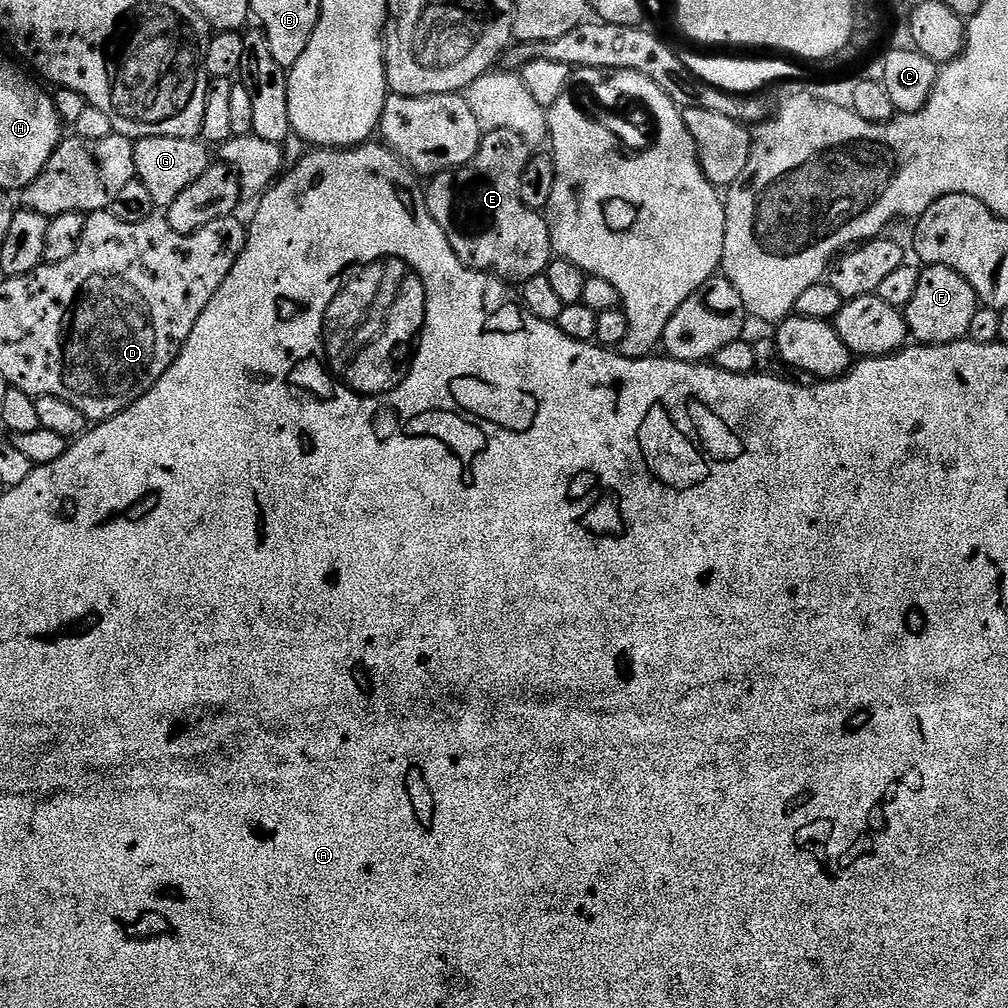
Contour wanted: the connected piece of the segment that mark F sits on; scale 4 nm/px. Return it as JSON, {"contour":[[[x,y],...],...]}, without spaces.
{"contour":[[[930,264],[921,271],[918,290],[914,290],[914,298],[910,298],[910,302],[902,311],[904,321],[908,323],[908,335],[916,344],[949,344],[967,337],[977,307],[976,291],[970,286],[970,282],[966,282],[966,278],[962,278],[962,274],[941,264]]]}

